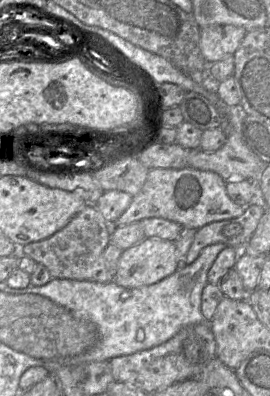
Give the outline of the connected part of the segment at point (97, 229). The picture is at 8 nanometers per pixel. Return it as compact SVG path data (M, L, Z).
M86 204L69 223L52 236L19 248L19 254L43 264L56 279L112 282L115 269L109 267L104 258L104 250L109 244L112 224L108 223L94 204Z

